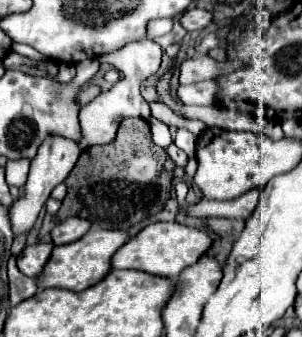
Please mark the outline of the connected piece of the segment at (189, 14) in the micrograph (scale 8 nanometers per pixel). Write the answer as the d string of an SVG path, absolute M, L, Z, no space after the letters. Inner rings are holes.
M191 6L191 8L187 8L187 12L183 12L181 24L185 30L203 30L211 24L211 14L203 8Z

